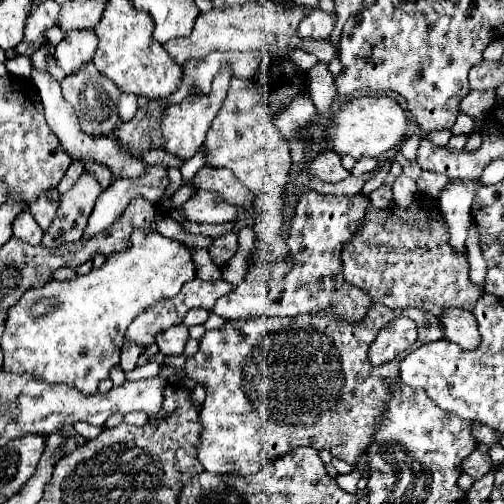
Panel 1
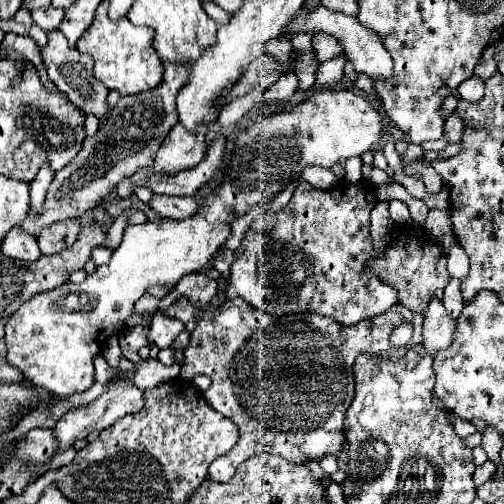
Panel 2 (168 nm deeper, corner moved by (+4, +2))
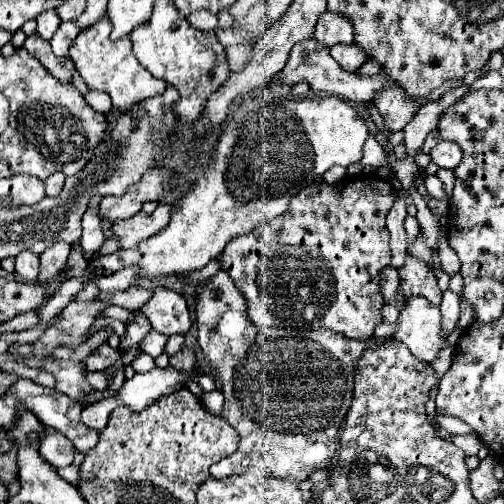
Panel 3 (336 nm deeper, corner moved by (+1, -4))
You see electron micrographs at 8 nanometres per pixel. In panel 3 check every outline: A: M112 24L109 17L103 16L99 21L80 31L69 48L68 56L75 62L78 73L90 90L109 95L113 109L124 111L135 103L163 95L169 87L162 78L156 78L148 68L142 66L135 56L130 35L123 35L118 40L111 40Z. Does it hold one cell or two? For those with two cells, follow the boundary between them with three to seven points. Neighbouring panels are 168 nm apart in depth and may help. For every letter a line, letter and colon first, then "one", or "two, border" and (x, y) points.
A: one

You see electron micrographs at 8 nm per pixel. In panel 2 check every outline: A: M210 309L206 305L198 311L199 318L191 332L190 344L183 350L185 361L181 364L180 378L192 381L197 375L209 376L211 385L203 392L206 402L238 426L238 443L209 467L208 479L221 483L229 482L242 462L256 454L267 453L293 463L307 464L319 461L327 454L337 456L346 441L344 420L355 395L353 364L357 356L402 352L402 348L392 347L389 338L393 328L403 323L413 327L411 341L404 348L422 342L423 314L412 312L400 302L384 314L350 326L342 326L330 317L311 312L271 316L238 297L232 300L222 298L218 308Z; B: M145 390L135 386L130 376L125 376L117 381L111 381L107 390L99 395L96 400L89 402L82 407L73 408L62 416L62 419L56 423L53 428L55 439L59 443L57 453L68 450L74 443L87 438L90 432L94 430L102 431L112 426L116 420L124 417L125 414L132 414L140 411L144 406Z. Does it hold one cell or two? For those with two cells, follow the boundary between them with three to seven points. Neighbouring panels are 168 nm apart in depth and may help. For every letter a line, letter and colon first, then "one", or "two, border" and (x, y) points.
A: one
B: one

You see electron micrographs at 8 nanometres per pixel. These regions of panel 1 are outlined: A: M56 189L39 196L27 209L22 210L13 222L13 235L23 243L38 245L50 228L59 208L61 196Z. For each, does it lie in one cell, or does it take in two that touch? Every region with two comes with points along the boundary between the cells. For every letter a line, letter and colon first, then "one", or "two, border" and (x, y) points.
A: two, border (28, 207), (29, 212), (44, 231)

